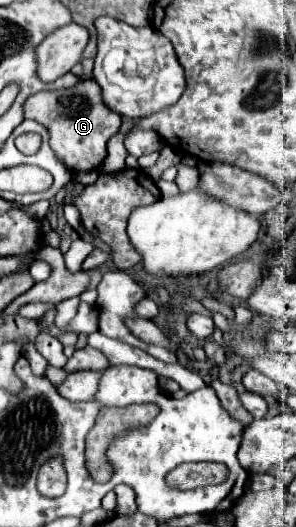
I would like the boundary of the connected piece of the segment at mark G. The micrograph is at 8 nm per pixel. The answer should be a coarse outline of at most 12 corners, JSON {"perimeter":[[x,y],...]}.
{"perimeter":[[95,80],[37,92],[23,114],[47,128],[71,174],[103,166],[121,116]]}

